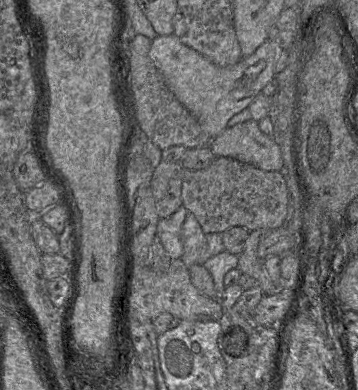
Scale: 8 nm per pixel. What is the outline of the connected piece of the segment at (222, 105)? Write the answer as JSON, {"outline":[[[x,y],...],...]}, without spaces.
{"outline":[[[171,34],[152,40],[149,57],[178,101],[196,118],[202,130],[215,138],[227,128],[228,121],[235,114],[249,107],[274,77],[275,63],[281,52],[282,48],[277,43],[266,40],[238,63],[220,67]]]}

